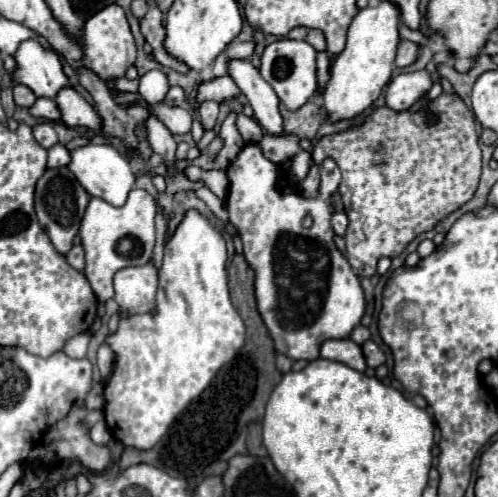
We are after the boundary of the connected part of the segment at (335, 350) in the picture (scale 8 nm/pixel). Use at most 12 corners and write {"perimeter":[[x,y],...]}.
{"perimeter":[[350,338],[326,340],[320,356],[366,370],[362,348]]}

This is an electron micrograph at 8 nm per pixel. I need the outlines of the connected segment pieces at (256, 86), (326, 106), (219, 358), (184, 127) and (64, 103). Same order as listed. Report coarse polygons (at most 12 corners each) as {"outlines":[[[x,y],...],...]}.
{"outlines":[[[248,60],[228,74],[252,106],[260,128],[282,136],[278,96]],[[366,6],[348,28],[322,94],[328,122],[382,94],[400,10]],[[188,210],[156,310],[120,318],[110,432],[154,448],[246,342],[226,242]],[[166,104],[146,106],[172,134],[186,134],[192,114]],[[74,88],[60,90],[56,104],[64,124],[100,130],[96,110]]]}

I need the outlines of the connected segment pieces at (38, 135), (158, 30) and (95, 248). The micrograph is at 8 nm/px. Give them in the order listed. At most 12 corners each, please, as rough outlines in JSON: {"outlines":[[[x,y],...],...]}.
{"outlines":[[[52,122],[34,126],[34,138],[42,148],[52,148],[58,136]],[[150,6],[140,28],[152,46],[152,56],[162,66],[180,74],[190,68],[164,48],[166,32],[162,28],[162,12]],[[134,188],[122,208],[92,198],[80,224],[86,278],[152,260],[156,202]]]}

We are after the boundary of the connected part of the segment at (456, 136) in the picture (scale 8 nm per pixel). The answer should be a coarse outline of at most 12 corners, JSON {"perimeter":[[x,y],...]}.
{"perimeter":[[450,94],[326,136],[358,278],[478,188],[472,112]]}

